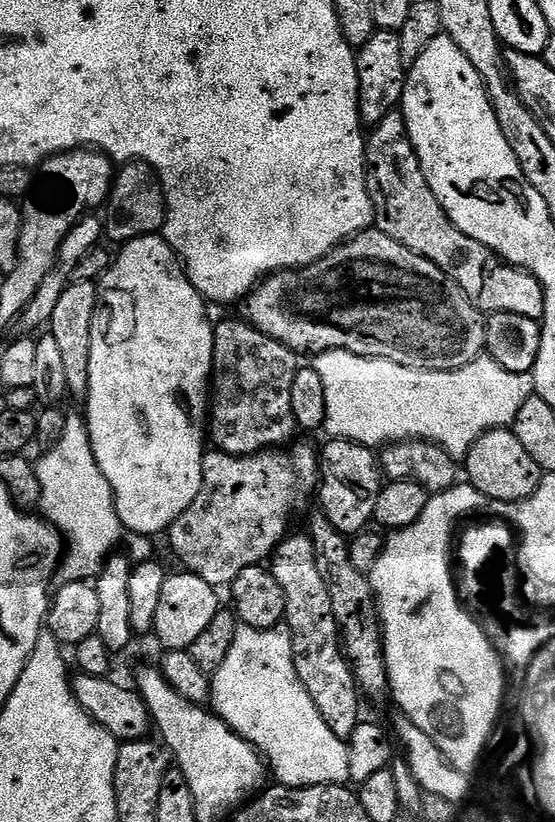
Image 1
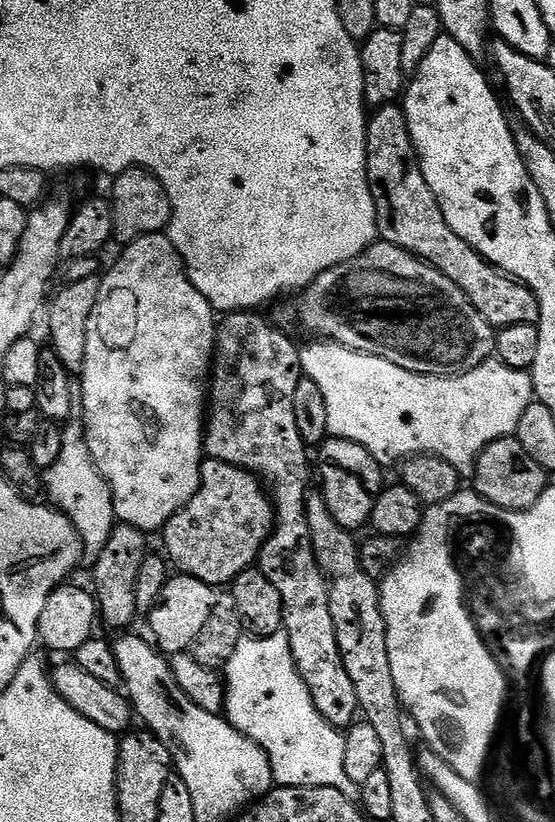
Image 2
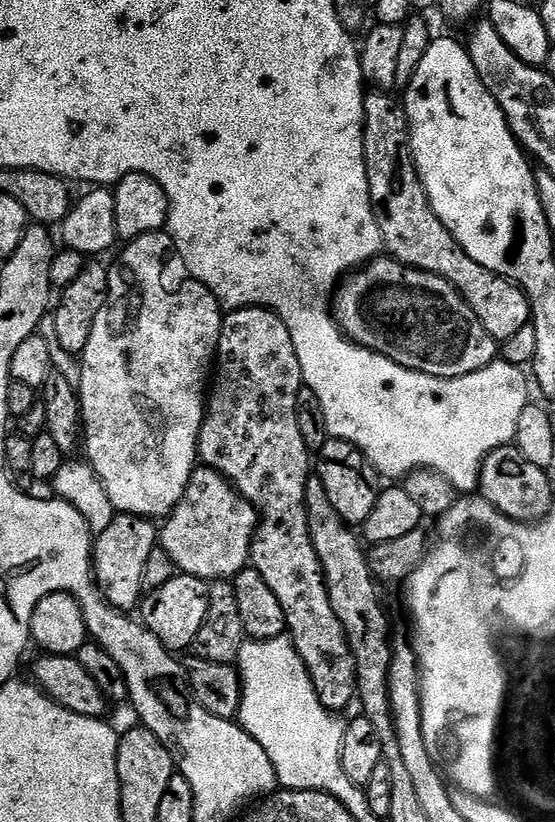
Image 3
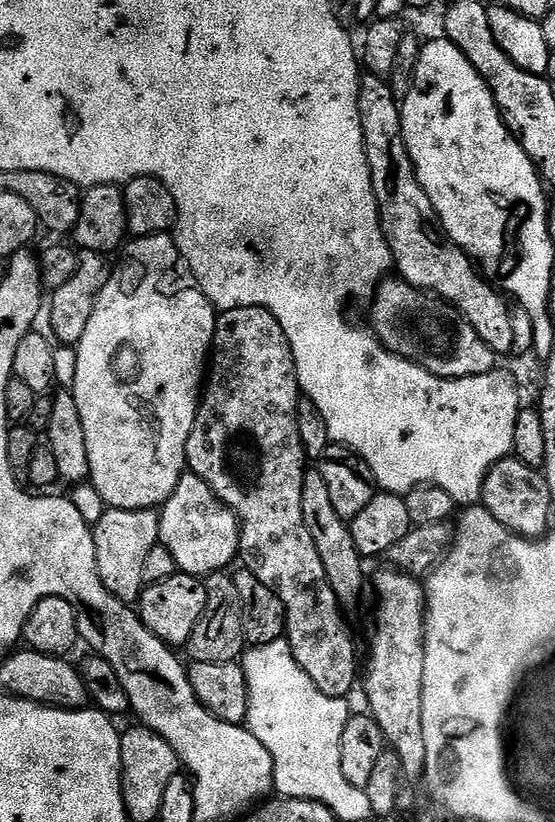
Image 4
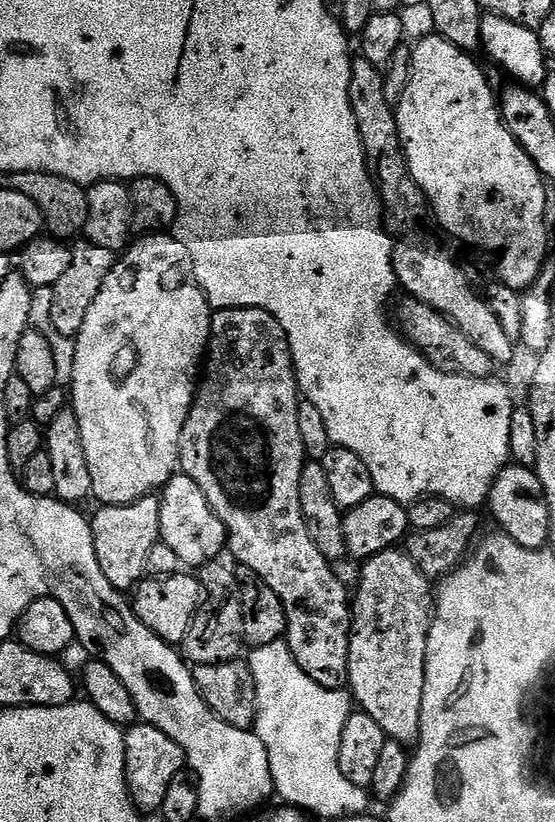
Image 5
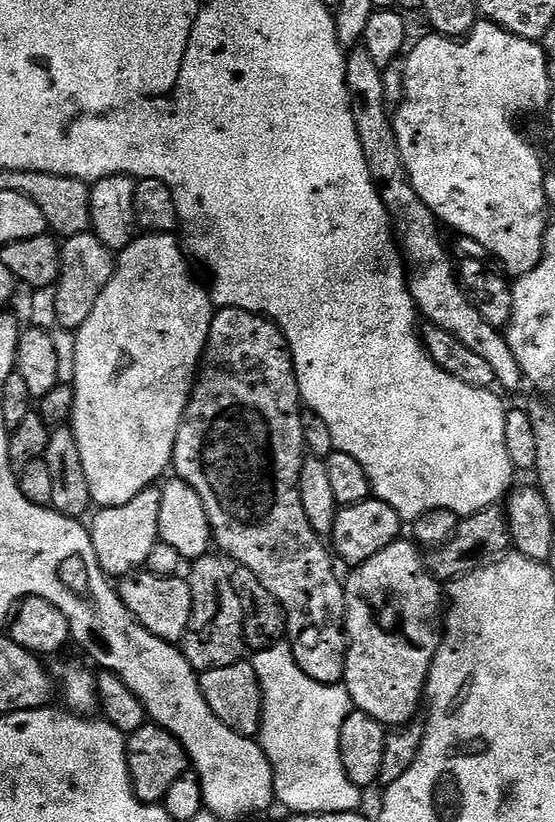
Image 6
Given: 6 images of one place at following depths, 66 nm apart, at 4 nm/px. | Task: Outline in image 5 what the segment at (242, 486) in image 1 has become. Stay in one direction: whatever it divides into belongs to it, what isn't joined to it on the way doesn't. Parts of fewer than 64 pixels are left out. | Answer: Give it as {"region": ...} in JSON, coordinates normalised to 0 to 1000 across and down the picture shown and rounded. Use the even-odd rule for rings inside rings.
{"region":[[[319,577],[303,583],[286,600],[288,606],[288,655],[294,662],[306,664],[321,674],[326,687],[359,693],[366,686],[391,680],[405,670],[411,661],[411,646],[404,636],[382,623],[378,611],[364,601],[350,582]]]}

